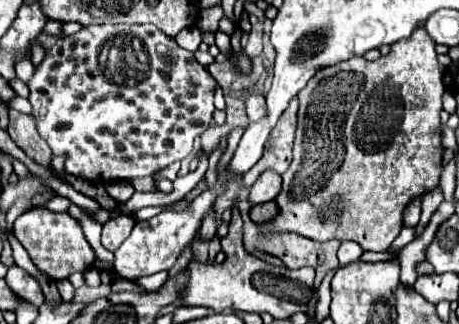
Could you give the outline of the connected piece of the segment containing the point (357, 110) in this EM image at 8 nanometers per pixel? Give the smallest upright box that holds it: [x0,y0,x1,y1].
[259,27,443,251]

